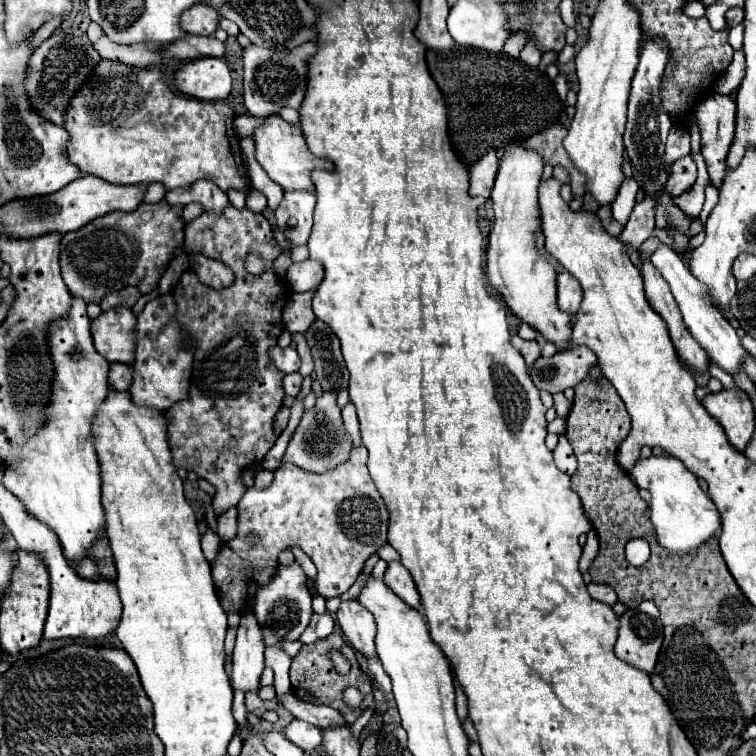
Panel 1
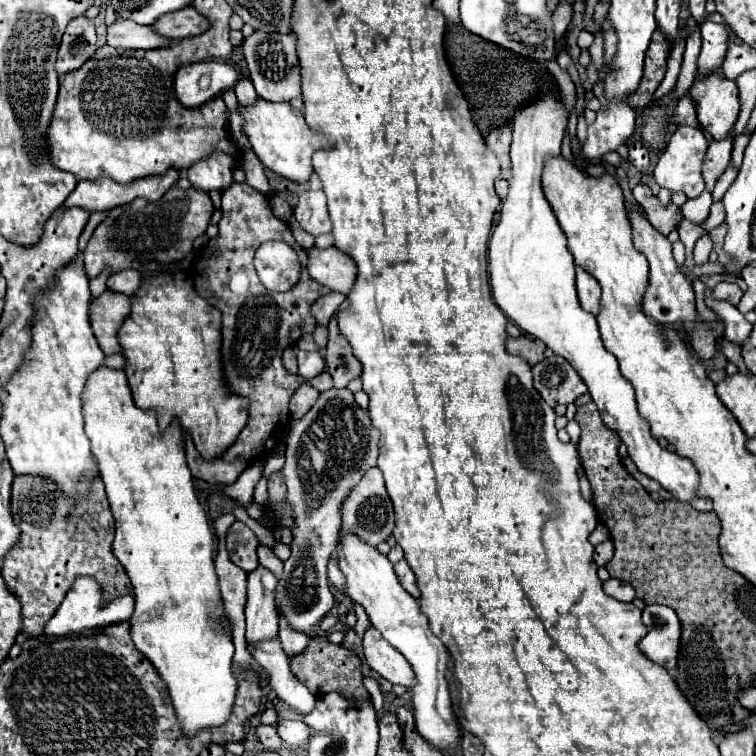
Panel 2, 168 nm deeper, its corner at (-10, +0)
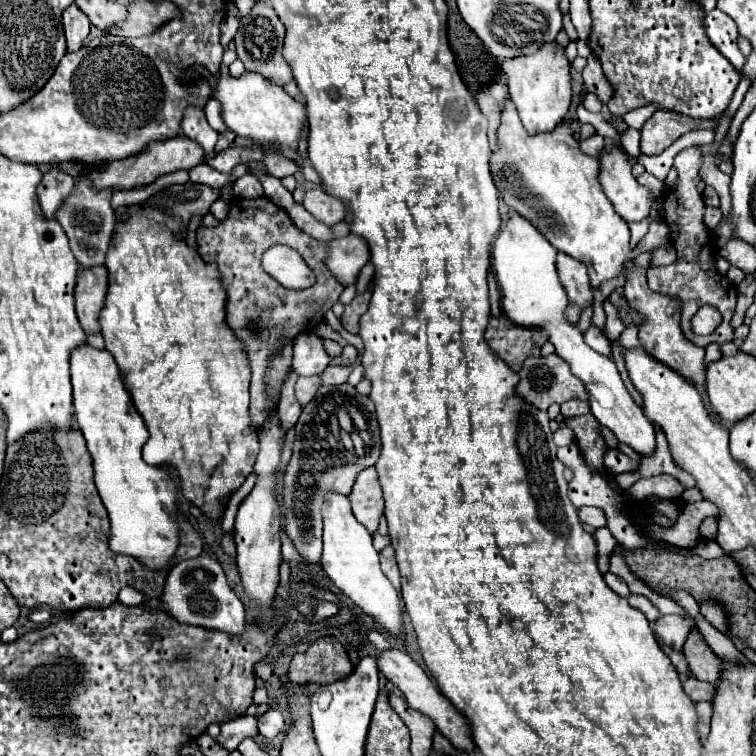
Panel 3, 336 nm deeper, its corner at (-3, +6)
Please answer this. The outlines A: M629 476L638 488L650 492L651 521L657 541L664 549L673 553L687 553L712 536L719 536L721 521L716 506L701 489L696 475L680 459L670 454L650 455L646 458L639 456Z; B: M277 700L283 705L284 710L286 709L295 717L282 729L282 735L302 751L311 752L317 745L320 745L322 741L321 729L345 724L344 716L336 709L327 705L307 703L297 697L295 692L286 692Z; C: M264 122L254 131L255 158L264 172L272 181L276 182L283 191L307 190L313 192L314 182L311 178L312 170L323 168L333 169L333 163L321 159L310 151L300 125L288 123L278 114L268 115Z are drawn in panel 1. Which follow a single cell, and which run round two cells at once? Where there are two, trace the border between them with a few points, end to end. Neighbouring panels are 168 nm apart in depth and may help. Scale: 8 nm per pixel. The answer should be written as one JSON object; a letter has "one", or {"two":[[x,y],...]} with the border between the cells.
{"A":"one","B":{"two":[[295,719],[298,718],[320,729]]},"C":"one"}

